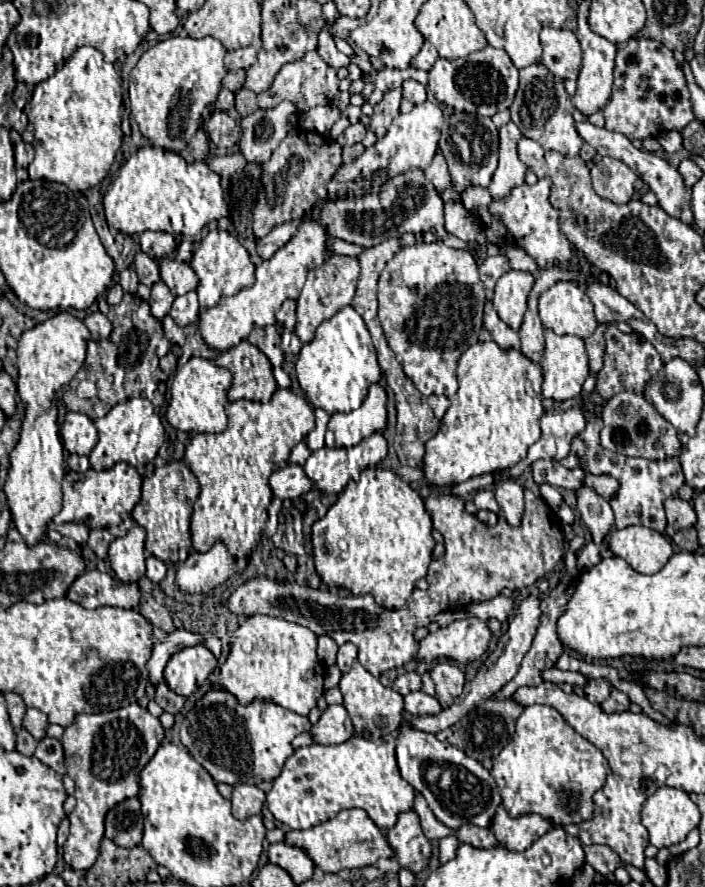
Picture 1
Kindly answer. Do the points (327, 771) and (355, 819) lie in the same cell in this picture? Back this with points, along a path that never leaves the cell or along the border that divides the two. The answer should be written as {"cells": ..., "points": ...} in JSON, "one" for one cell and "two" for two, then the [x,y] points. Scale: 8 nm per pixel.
{"cells":"two","points":[[313,826],[334,818],[342,810],[359,808],[365,810],[370,820],[384,831]]}

